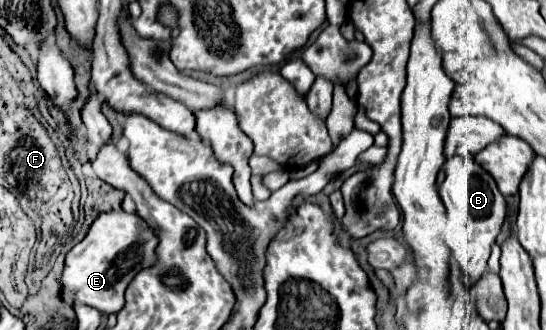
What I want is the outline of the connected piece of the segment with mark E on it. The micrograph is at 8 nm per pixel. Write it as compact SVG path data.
M109 210L97 216L97 220L91 224L87 236L67 254L65 258L65 270L63 270L63 286L71 288L75 292L75 300L83 302L87 306L97 308L101 314L113 314L119 312L125 306L125 290L131 284L131 280L141 272L157 264L157 246L159 238L153 228L139 216L139 214L127 214L125 210Z

